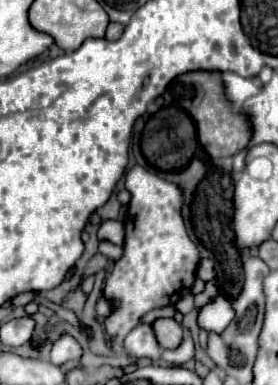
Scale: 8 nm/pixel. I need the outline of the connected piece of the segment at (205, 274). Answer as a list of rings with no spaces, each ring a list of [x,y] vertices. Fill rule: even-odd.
[[[205,259],[205,263],[201,263],[201,265],[199,265],[199,269],[197,269],[197,277],[199,277],[199,279],[203,279],[203,281],[213,279],[213,277],[215,277],[215,273],[217,273],[217,271],[215,271],[215,263],[213,263],[211,259],[209,259],[209,261]]]

